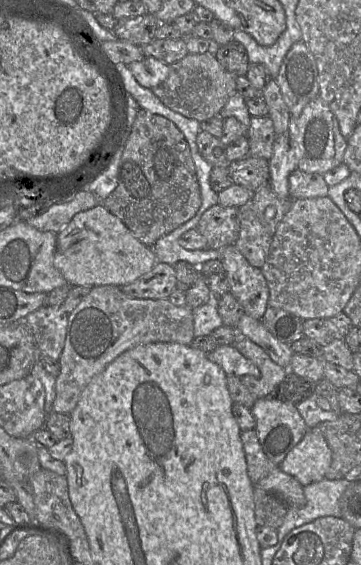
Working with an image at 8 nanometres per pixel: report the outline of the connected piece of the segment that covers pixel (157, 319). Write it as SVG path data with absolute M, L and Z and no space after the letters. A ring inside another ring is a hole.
M114 285L93 287L68 316L65 344L58 360L60 373L56 377L52 411L70 415L91 379L129 349L160 342L191 345L195 338L192 311L187 305L173 305L169 299L131 298Z

